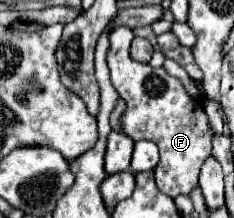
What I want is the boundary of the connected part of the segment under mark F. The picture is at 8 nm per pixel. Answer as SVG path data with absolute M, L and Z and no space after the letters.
M120 26L110 32L108 68L110 80L118 90L120 98L126 102L126 112L122 116L124 134L132 140L152 140L160 150L160 162L154 168L158 188L176 198L178 194L190 194L198 182L202 162L212 154L212 132L208 128L208 118L198 98L192 98L180 80L166 74L164 68L152 68L130 58L130 42L134 34L130 28Z

